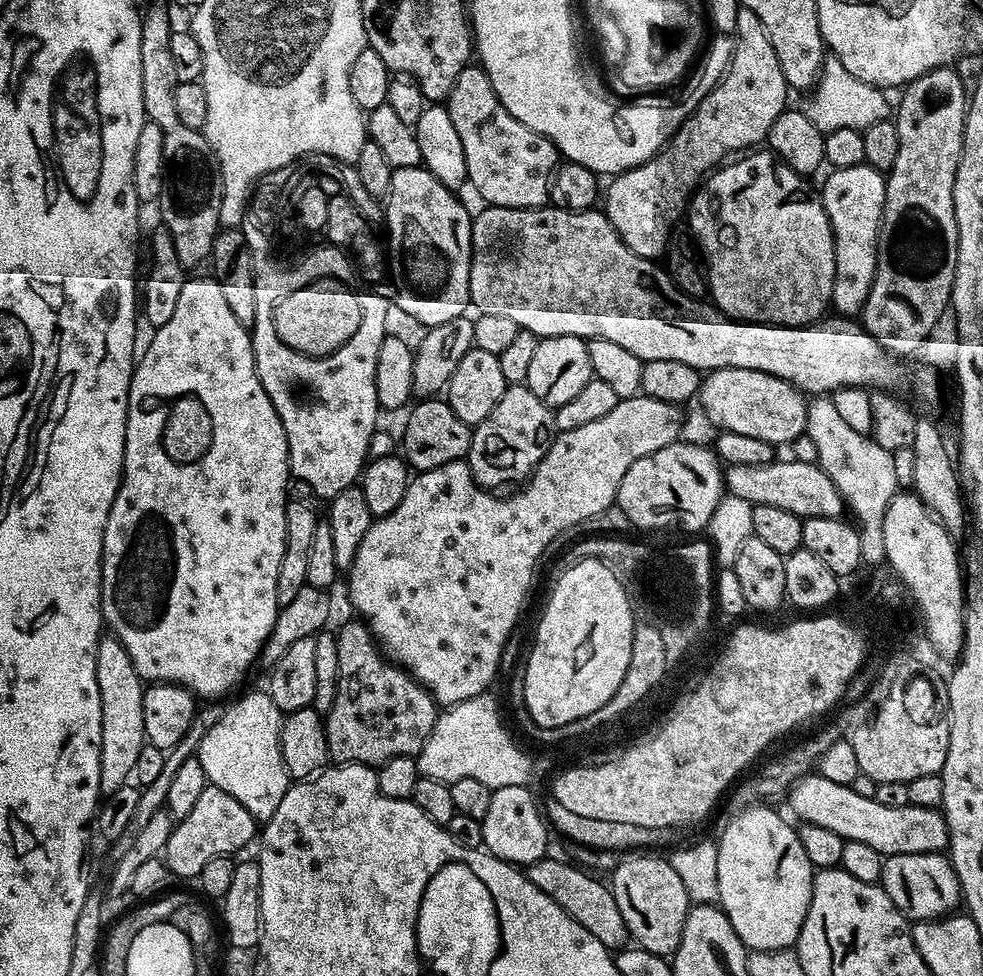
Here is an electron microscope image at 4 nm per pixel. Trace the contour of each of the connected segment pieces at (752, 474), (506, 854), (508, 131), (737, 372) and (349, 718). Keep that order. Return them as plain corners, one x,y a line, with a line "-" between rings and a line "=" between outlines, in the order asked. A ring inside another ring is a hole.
773,459
771,464
729,464
724,472
724,487
727,495
746,498
746,502
758,506
778,506
790,510
790,514
801,518
840,518
845,515
846,503
838,486
816,462
807,464
804,460
=
519,784
502,786
493,791
490,807
486,809
486,818
480,821
484,848
488,855
505,860
507,864
527,866
544,859
548,851
550,828
541,805
536,805
530,789
531,787
=
479,66
464,68
454,82
452,92
446,101
450,114
450,122
458,129
458,139
462,142
462,154
466,154
467,183
484,199
485,205
493,208
542,208
549,203
548,185
550,177
558,164
558,153
554,142
550,142
542,134
530,130
530,126
522,126
502,102
498,102
498,94
490,86
490,78
=
745,368
711,369
703,377
698,393
698,404
704,407
709,422
717,424
717,429
734,434
746,434
749,438
762,438
762,442
773,446
788,444
791,440
801,439
805,435
808,403
805,393
801,392
799,388
795,388
790,382
765,372
=
352,618
352,621
342,625
335,635
338,648
336,697
333,708
324,721
329,757
337,765
367,764
369,766
379,766
385,764
390,758
399,756
416,758
425,746
431,731
434,730
438,717
436,699
409,672
405,672
400,665
392,663
384,655
376,642
376,637
372,635
372,631
363,620

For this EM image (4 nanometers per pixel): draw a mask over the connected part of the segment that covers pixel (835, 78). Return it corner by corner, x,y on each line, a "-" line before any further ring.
831,54
825,55
824,65
820,71
820,77
811,89
812,101
806,105
806,111
810,122
818,126
821,132
827,134
834,130
846,130
847,128
859,128
874,126
874,122
887,120
890,116
890,104
881,89
872,84
862,82
838,62
838,58

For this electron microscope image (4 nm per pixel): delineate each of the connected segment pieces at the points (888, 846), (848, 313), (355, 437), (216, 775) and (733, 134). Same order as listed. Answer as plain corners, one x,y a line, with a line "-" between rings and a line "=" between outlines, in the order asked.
816,775
803,776
790,789
792,808
796,811
797,821
814,826
826,826
826,830
834,830
834,834
841,836
844,841
867,842
885,858
898,854
943,853
947,849
949,828
946,826
946,818
940,808
923,808
909,803
906,806
882,806
882,802
872,798
862,798
862,794
855,792
847,783
839,784
828,776
=
863,163
858,166
846,166
834,168
827,173
824,180
824,188
819,189
820,201
824,203
824,209
828,215
828,221
832,227
834,238
834,258
836,269
834,270
834,286
832,287
831,307
837,308
839,315
844,318
856,318
864,311
864,303
872,289
874,274
876,273
876,243
880,233
880,219
884,209
886,198
886,186
884,185
885,173
877,168
871,168
=
266,294
261,295
256,321
250,329
258,378
270,402
274,402
274,410
286,430
288,466
291,475
295,479
297,476
302,483
309,484
318,495
331,498
342,490
353,487
361,479
366,461
369,459
370,438
378,430
376,412
381,411
374,386
374,374
378,366
378,346
382,346
386,328
382,321
366,318
361,328
356,331
354,339
344,349
338,350
338,354
329,356
305,354
303,351
286,346
278,338
274,330
273,307
274,300
=
267,691
252,692
221,711
219,722
210,728
198,751
207,783
226,790
230,798
238,798
258,822
271,818
290,786
280,749
281,723
282,713
=
737,7
732,60
714,91
702,98
702,102
698,102
691,116
686,118
686,122
682,122
682,126
657,156
642,162
642,166
634,166
619,176
611,177
609,184
612,185
609,188
607,185
603,193
602,211
622,238
624,245
634,254
650,261
663,257
674,232
672,227
679,216
681,219
685,215
693,192
721,162
727,161
733,154
755,149
767,141
770,126
774,126
774,118
778,118
778,114
782,114
789,107
788,95
790,89
786,78
782,78
778,54
774,54
774,46
770,46
770,38
766,38
766,30
758,19
758,14
754,14
754,10
749,8

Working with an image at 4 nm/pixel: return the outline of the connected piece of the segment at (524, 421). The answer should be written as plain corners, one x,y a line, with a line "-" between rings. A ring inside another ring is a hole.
527,383
510,384
504,389
502,398
498,398
498,406
486,414
481,424
472,428
466,462
480,487
500,490
503,484
527,481
536,464
542,462
550,450
553,439
553,409
547,408
542,398
528,389

